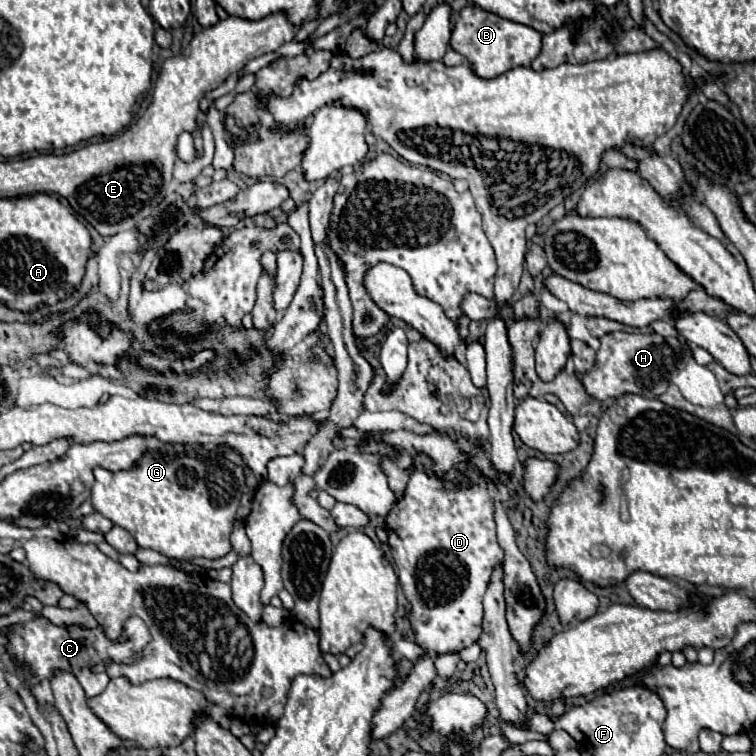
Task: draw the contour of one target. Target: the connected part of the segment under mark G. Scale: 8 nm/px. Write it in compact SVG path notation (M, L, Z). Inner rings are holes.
M149 444L149 450L135 462L131 470L109 472L105 468L95 470L95 484L91 490L91 504L105 518L125 528L139 548L157 550L175 560L191 558L221 558L231 550L229 534L233 530L235 512L245 492L245 470L229 462L217 448L201 444Z

